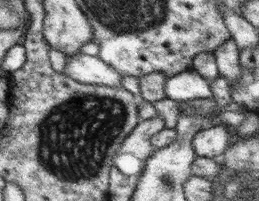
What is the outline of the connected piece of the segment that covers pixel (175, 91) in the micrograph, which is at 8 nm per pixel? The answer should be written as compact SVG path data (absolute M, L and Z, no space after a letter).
M183 71L167 78L165 96L176 101L188 101L194 98L210 98L213 96L209 79L197 71Z

